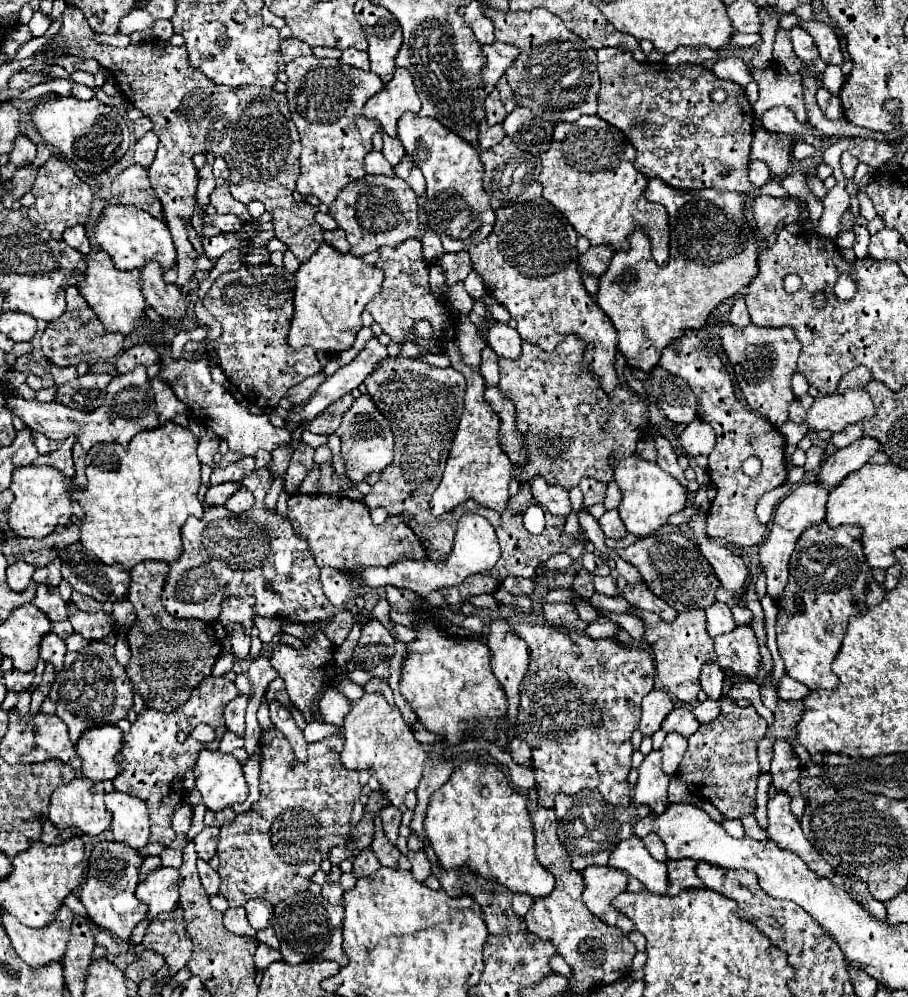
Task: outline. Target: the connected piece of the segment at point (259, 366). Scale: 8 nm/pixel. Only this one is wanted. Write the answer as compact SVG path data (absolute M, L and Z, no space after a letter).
M258 264L240 266L236 272L222 274L208 290L204 308L222 324L222 336L202 344L202 354L216 352L226 378L256 406L278 406L288 388L304 378L322 372L314 348L292 350L286 344L290 320L294 314L294 274L284 266Z

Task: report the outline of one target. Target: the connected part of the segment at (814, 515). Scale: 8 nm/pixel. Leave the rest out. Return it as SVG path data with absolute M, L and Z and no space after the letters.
M818 482L800 484L784 500L780 500L780 504L778 504L778 508L774 512L774 518L772 518L770 536L760 546L760 566L764 568L764 574L766 574L766 592L774 602L784 592L786 578L788 578L788 560L790 560L790 554L794 552L794 546L796 546L800 534L810 524L816 524L816 522L826 518L826 500L828 500L828 490L822 488Z

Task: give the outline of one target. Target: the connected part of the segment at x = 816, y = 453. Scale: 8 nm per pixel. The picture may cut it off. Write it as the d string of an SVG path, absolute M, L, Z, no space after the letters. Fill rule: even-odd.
M812 445L810 449L806 451L806 463L803 466L807 471L813 471L814 468L817 468L821 464L823 455L823 449Z

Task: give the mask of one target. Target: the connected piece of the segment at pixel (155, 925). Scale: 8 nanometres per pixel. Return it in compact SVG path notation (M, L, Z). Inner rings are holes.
M176 908L170 914L154 918L144 936L144 948L154 950L164 956L168 966L168 976L172 978L180 968L186 966L192 954L192 940L184 930L184 910Z

